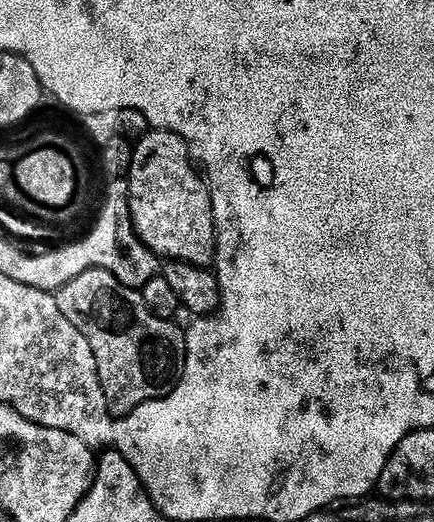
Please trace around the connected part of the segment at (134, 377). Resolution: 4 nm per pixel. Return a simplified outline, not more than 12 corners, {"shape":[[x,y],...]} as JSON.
{"shape":[[93,268],[58,289],[106,408],[126,416],[182,375],[183,329]]}

